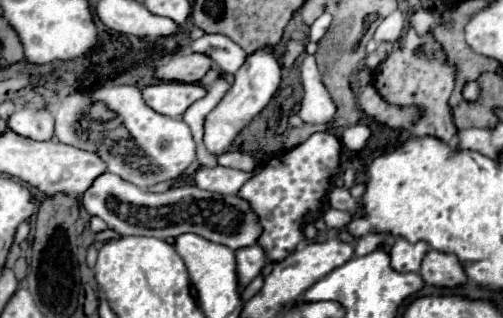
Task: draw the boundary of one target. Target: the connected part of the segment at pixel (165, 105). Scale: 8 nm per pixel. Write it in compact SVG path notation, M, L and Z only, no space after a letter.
M160 81L142 91L144 101L166 117L180 117L194 101L206 95L206 89L198 83Z

